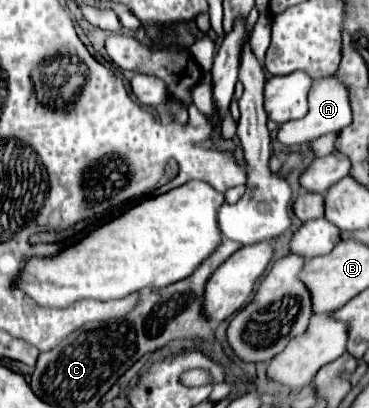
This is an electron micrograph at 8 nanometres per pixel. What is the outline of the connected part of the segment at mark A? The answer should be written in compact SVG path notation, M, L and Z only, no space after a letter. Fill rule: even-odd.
M324 77L324 79L312 83L312 89L308 93L308 113L302 119L280 125L276 139L284 147L302 145L302 143L310 143L310 141L322 137L326 133L338 133L342 127L346 127L350 123L352 123L352 109L350 109L348 89L334 77Z

